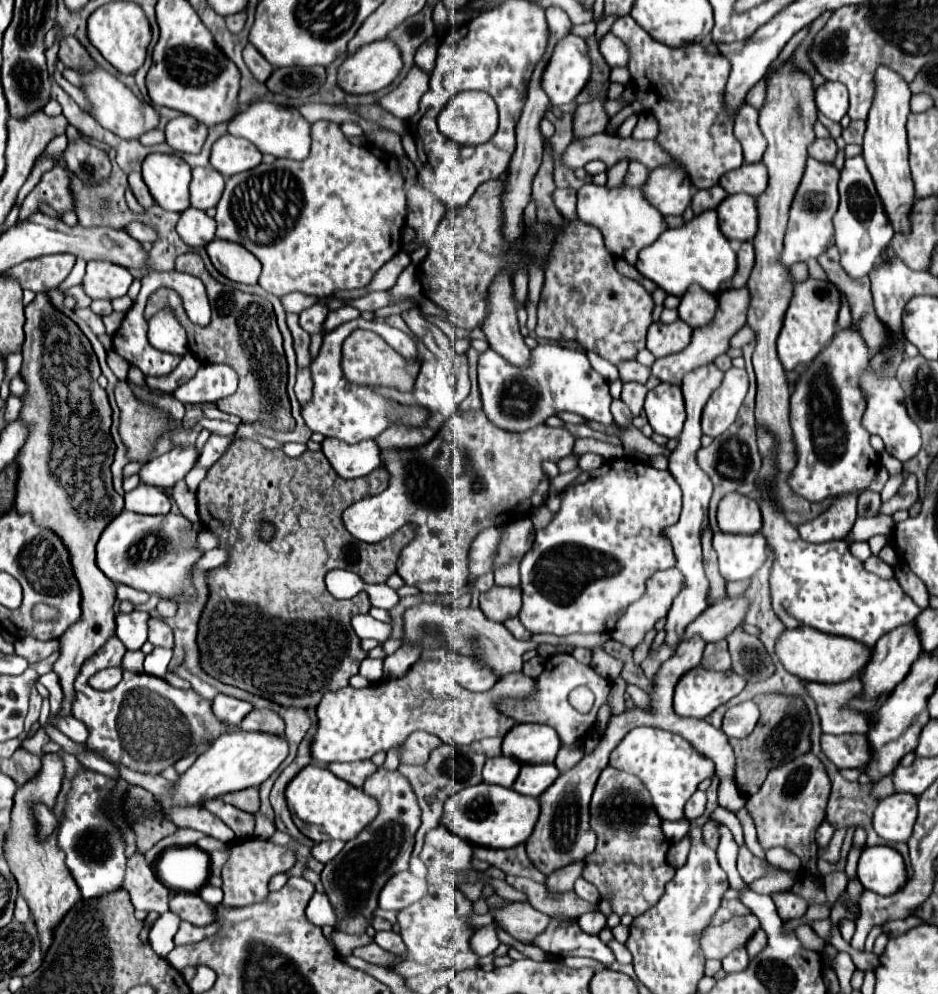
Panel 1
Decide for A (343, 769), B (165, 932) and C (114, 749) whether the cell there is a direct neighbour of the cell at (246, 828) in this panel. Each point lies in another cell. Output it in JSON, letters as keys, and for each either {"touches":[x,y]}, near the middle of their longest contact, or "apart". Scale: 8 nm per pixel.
{"A":"apart","B":"apart","C":"apart"}

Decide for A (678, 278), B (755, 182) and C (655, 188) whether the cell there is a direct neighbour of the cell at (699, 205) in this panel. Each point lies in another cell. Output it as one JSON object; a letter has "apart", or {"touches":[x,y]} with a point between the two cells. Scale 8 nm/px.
{"A":{"touches":[704,211]},"B":{"touches":[723,188]},"C":{"touches":[692,198]}}

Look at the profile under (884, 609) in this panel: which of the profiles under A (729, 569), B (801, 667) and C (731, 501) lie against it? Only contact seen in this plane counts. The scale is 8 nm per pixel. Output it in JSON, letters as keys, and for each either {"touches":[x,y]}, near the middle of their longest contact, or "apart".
{"A":{"touches":[765,539]},"B":{"touches":[829,635]},"C":{"touches":[761,513]}}

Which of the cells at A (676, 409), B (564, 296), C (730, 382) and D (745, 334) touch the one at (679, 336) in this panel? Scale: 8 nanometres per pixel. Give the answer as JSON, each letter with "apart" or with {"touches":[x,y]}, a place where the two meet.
{"A":"apart","B":{"touches":[646,334]},"C":"apart","D":"apart"}

